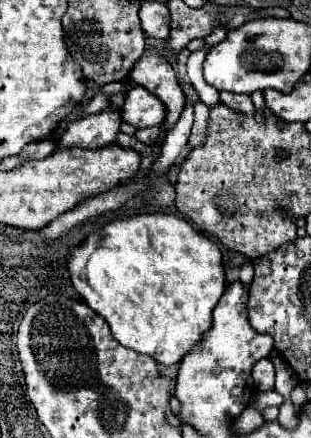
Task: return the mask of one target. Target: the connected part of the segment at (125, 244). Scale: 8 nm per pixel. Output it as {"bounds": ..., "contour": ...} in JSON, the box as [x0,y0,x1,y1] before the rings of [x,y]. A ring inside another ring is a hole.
{"bounds":[66,212,226,366],"contour":[[[156,212],[156,214],[136,214],[136,216],[122,216],[122,218],[116,218],[112,222],[108,222],[106,226],[102,226],[100,230],[92,232],[90,236],[84,238],[84,242],[72,246],[68,250],[68,256],[66,256],[66,270],[70,272],[70,282],[74,286],[74,290],[86,300],[86,304],[96,312],[100,314],[112,334],[116,336],[116,340],[126,346],[126,348],[132,348],[140,354],[148,354],[152,356],[157,363],[163,364],[165,366],[170,366],[172,364],[178,363],[184,357],[184,354],[192,348],[192,340],[200,340],[202,334],[210,328],[212,324],[212,310],[214,306],[218,304],[220,296],[224,294],[224,286],[226,286],[226,280],[224,280],[224,268],[222,268],[222,262],[220,262],[222,254],[218,250],[218,246],[214,242],[210,242],[204,234],[196,232],[184,218],[180,216],[174,216],[174,214],[164,214],[164,212]]]}

